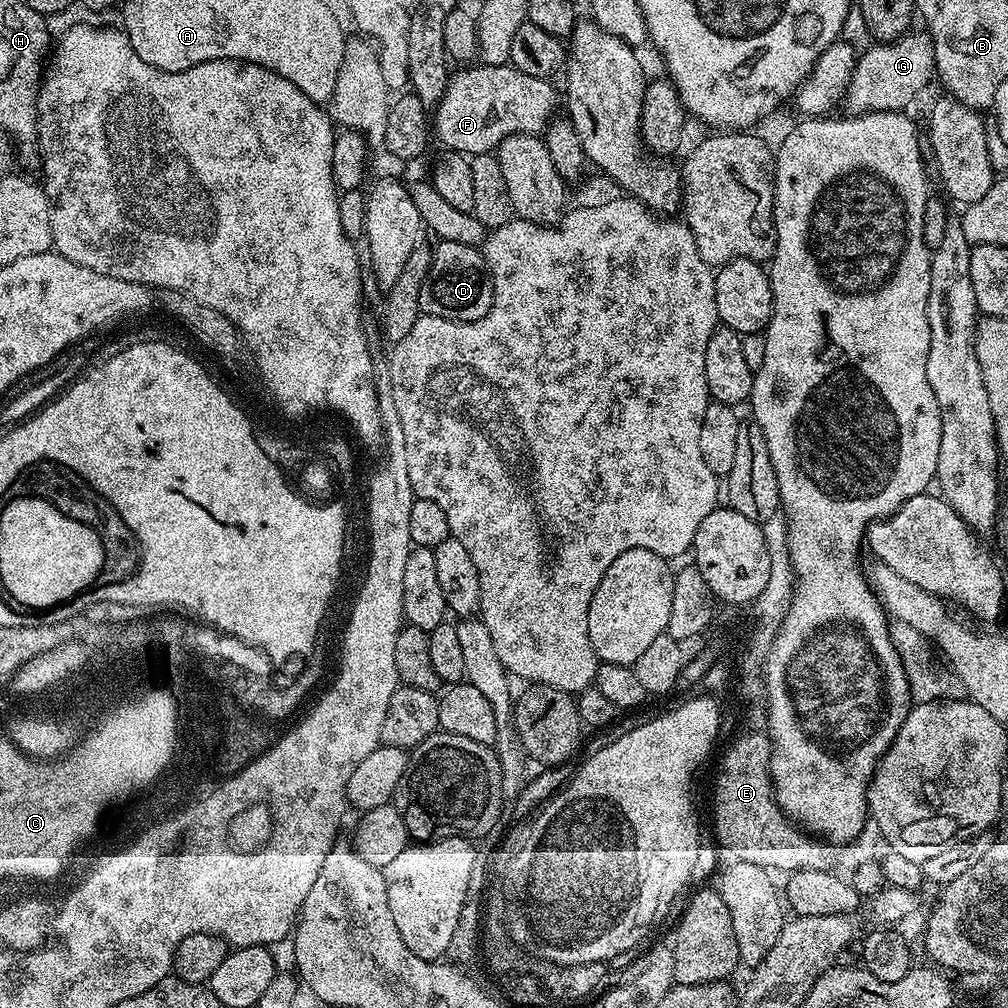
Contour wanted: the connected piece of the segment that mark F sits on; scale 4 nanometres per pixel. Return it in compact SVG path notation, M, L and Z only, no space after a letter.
M478 64L476 68L470 68L474 66L468 66L466 70L462 70L458 73L456 71L449 77L448 88L444 92L443 98L436 105L435 110L432 114L432 132L433 135L444 144L442 145L445 149L454 152L461 152L467 156L480 155L486 152L492 152L497 149L497 146L506 137L512 136L530 136L533 134L540 134L545 131L548 127L548 121L553 119L554 113L552 112L556 108L556 92L552 89L553 81L551 79L539 80L534 78L530 74L522 74L522 70L518 70L511 64Z

